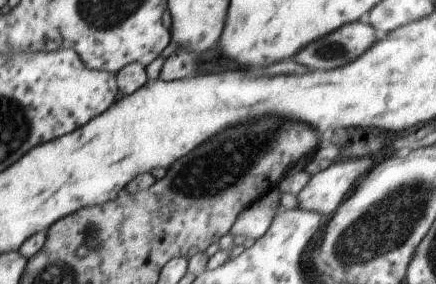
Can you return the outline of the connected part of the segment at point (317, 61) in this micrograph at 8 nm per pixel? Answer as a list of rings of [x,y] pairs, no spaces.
[[[359,20],[343,25],[322,40],[315,41],[315,45],[307,45],[303,53],[295,55],[295,61],[309,69],[333,69],[357,59],[375,43],[374,26],[366,20]]]

